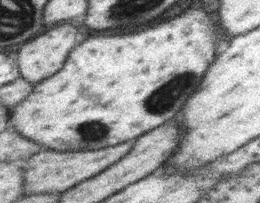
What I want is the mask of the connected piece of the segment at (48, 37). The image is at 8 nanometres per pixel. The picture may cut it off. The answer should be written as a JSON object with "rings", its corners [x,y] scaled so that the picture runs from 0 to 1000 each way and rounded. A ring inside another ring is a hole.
{"rings":[[[223,123],[85,222],[62,291],[81,379],[138,414],[215,369],[246,330],[269,251],[300,222],[300,172],[308,153],[285,123]]]}

